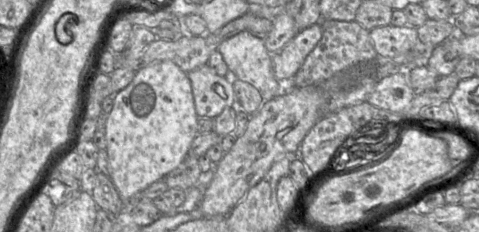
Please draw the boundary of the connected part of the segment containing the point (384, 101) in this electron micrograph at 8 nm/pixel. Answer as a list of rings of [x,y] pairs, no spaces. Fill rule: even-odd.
[[[398,72],[381,79],[366,102],[390,112],[402,112],[414,96],[408,72]]]

